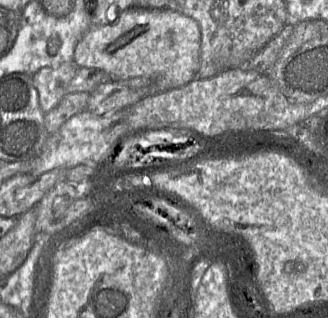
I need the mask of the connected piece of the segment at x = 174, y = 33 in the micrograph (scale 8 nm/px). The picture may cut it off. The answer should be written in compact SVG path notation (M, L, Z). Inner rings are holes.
M131 8L123 11L112 24L92 27L78 42L73 62L80 68L104 71L112 81L147 78L151 81L152 94L158 94L182 87L197 77L200 44L200 27L191 17L169 9Z

